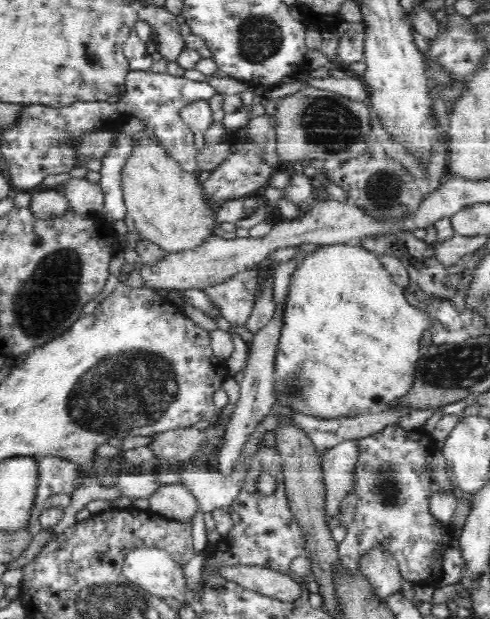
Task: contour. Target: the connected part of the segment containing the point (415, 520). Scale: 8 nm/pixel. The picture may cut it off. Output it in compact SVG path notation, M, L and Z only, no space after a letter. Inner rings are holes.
M398 424L356 441L352 486L338 504L347 507L339 517L347 525L347 537L340 543L341 565L350 576L360 571L360 561L374 550L395 557L403 579L437 581L441 577L443 553L447 549L447 527L433 517L429 507L431 475L427 473L429 440L419 431L406 431Z

